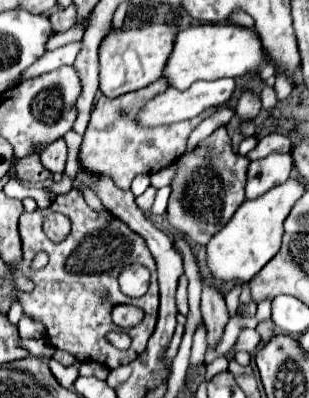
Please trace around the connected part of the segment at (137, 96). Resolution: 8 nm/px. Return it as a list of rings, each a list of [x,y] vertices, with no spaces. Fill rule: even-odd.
[[[162,78],[142,90],[134,90],[134,92],[128,92],[118,98],[100,96],[98,102],[94,104],[94,110],[92,110],[92,116],[90,116],[88,128],[84,132],[82,146],[80,146],[82,164],[86,164],[86,168],[90,168],[90,172],[110,176],[114,180],[114,184],[118,184],[118,188],[122,188],[122,190],[130,190],[134,176],[154,174],[154,172],[174,164],[186,150],[188,134],[200,122],[212,116],[216,109],[209,108],[194,120],[176,122],[170,126],[148,128],[148,126],[142,126],[140,122],[136,122],[136,114],[142,110],[142,106],[166,90],[168,90],[168,82]]]

